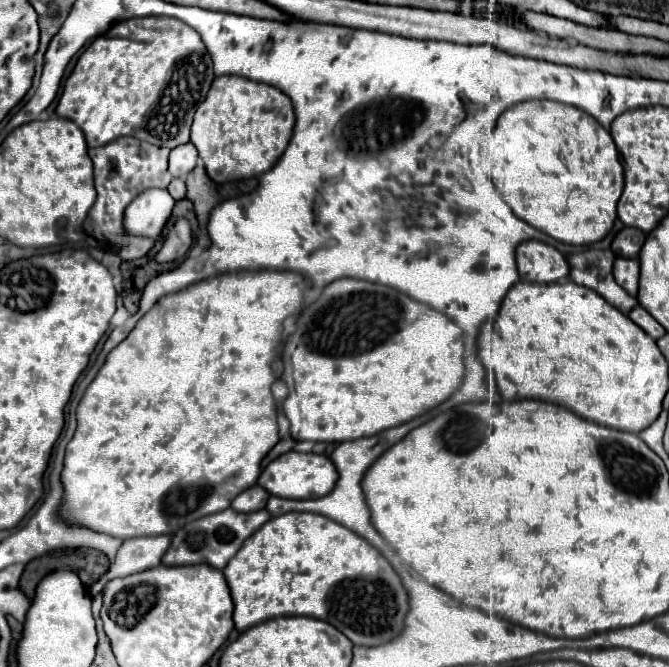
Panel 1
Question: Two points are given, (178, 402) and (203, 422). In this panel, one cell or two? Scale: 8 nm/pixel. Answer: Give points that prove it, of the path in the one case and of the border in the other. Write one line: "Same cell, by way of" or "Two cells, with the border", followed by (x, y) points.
Same cell, by way of (192, 407)

